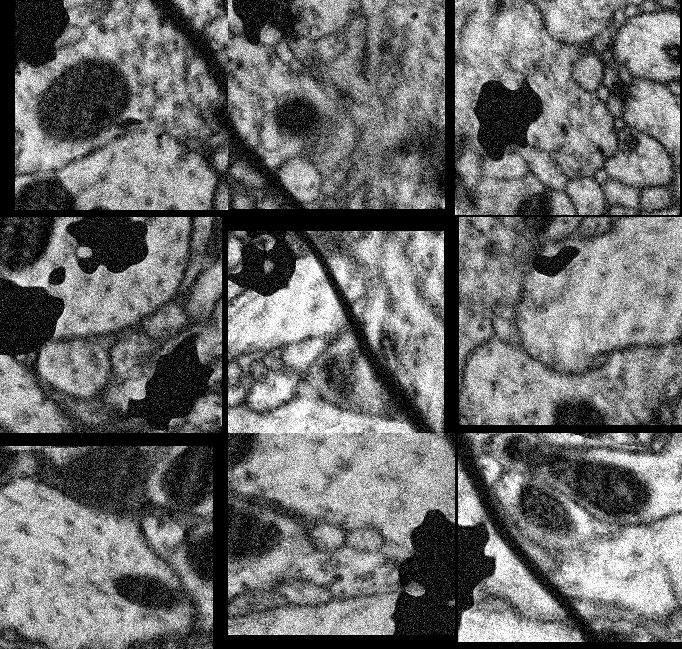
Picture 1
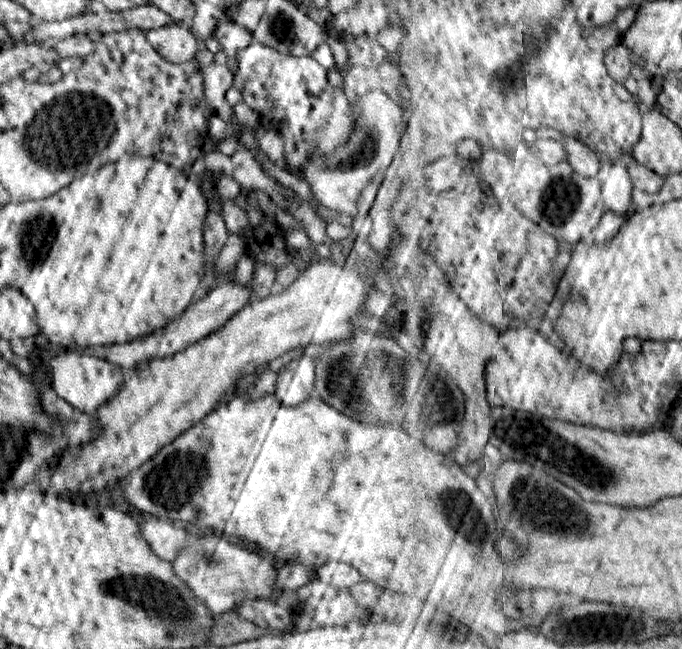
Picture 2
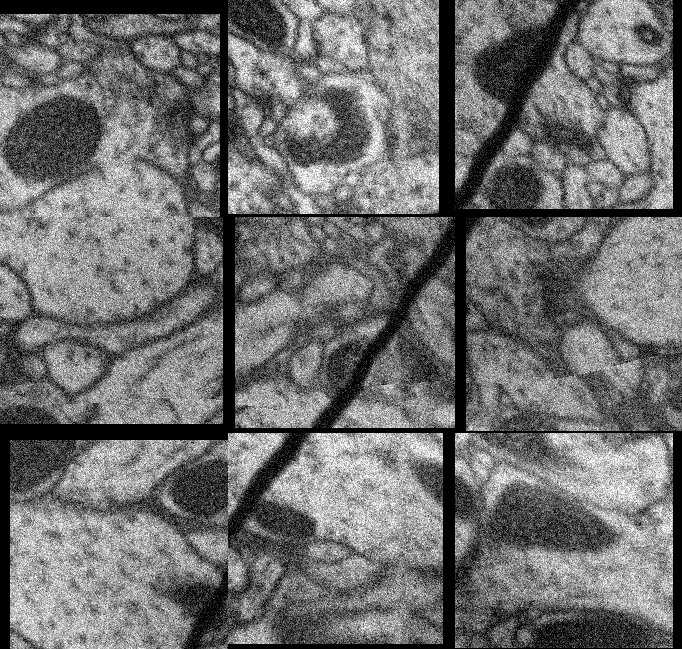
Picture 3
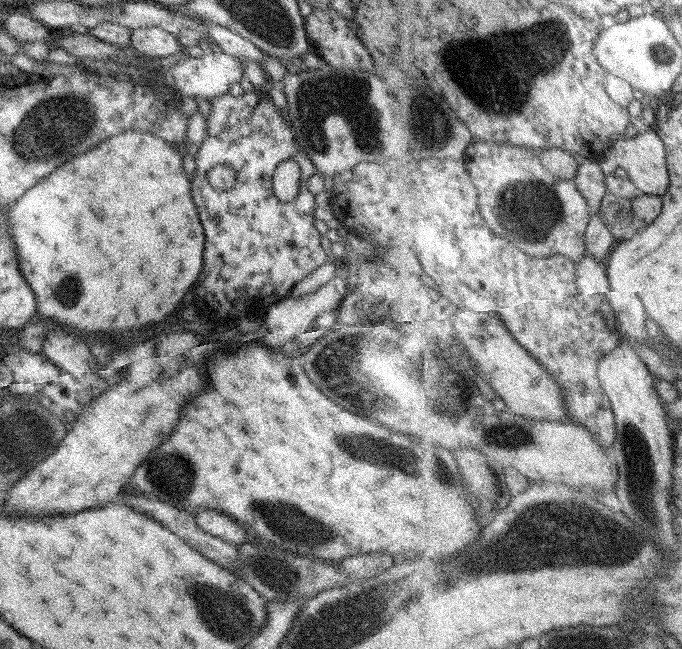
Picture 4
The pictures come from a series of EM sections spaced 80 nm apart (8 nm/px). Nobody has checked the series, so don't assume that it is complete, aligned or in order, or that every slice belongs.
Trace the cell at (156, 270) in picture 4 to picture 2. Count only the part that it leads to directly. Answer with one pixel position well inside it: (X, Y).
(114, 257)

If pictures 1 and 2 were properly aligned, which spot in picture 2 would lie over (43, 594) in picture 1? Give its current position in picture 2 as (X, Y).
(36, 596)

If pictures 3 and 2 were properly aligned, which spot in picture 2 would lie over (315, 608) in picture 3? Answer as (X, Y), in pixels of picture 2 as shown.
(328, 634)

